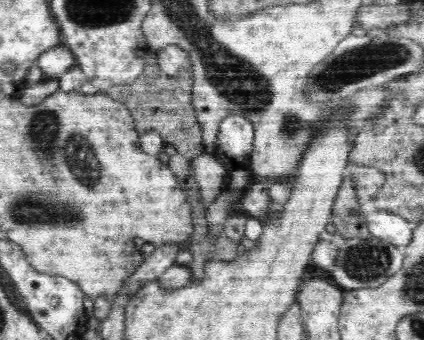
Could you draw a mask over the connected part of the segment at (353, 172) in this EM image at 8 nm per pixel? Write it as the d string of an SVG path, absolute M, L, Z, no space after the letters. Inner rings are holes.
M352 164L348 179L355 184L357 202L361 205L370 202L376 196L378 189L385 183L386 175L379 168Z

